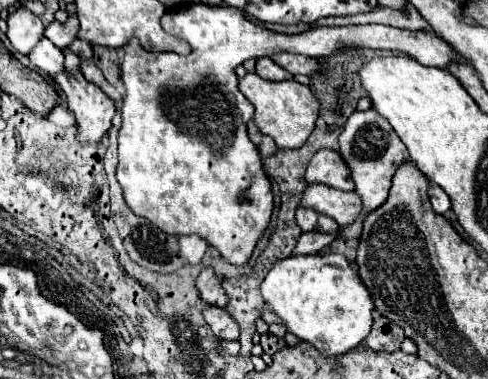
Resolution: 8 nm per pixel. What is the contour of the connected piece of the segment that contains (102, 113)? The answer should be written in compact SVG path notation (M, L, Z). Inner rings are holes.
M61 72L53 76L53 80L61 86L67 96L67 106L77 120L77 142L81 144L97 144L109 132L111 120L115 116L113 100L107 94L87 82L81 72L69 74Z

